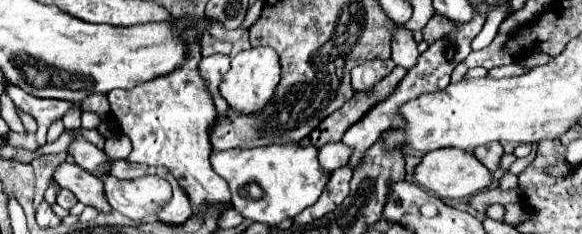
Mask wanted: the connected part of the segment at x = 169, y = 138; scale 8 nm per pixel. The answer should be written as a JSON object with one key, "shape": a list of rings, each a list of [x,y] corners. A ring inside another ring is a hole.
{"shape":[[[188,24],[176,34],[186,44],[184,64],[180,64],[168,76],[158,76],[132,90],[110,91],[110,118],[118,132],[128,136],[132,142],[132,152],[126,158],[128,162],[166,166],[178,180],[180,188],[186,192],[194,216],[204,216],[208,208],[218,208],[222,214],[232,208],[232,204],[228,184],[210,166],[210,134],[218,122],[218,112],[206,80],[198,72],[198,64],[202,60],[198,30]]]}

